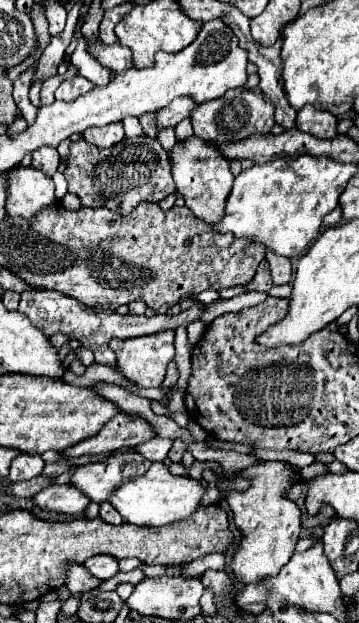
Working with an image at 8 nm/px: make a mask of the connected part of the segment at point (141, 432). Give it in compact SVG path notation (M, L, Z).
M120 411L114 419L110 419L102 427L102 431L98 435L94 435L92 439L86 439L86 441L66 449L64 455L82 457L82 455L110 453L110 451L120 449L120 447L136 447L136 445L146 443L146 441L150 441L154 437L156 437L156 433L154 433L152 425L144 417Z

